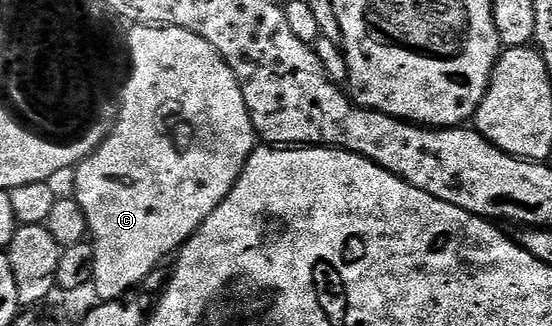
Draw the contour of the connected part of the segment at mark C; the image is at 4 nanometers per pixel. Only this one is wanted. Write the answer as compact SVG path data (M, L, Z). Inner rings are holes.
M136 23L129 33L127 30L126 53L130 58L130 68L118 102L120 118L117 119L116 126L111 126L108 138L101 141L96 152L91 157L87 157L85 161L81 161L74 170L74 176L76 176L74 196L77 203L86 211L90 240L96 246L92 280L100 301L113 301L123 297L131 289L143 286L143 281L151 275L152 268L163 257L170 256L171 258L180 246L186 244L195 235L197 227L212 214L214 207L218 207L228 198L228 192L236 187L237 179L244 172L244 164L247 163L252 150L258 145L258 138L246 107L246 99L240 90L240 80L236 78L234 71L230 71L228 64L220 58L218 51L214 51L214 47L206 43L206 39L173 25Z

